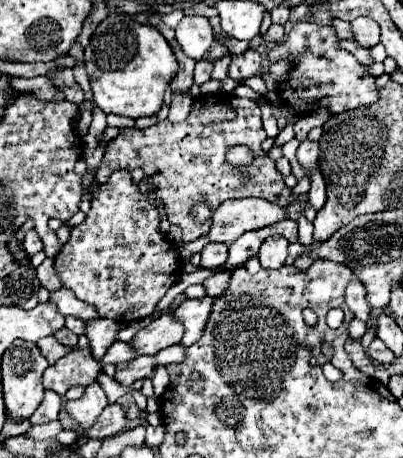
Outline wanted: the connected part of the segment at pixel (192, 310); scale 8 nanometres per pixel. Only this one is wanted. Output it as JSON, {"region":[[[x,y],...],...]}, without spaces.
{"region":[[[203,297],[203,299],[185,299],[175,311],[173,311],[173,319],[183,323],[185,333],[181,339],[183,347],[193,345],[201,333],[203,333],[203,325],[207,323],[207,317],[211,313],[211,305],[213,299],[211,297]]]}

